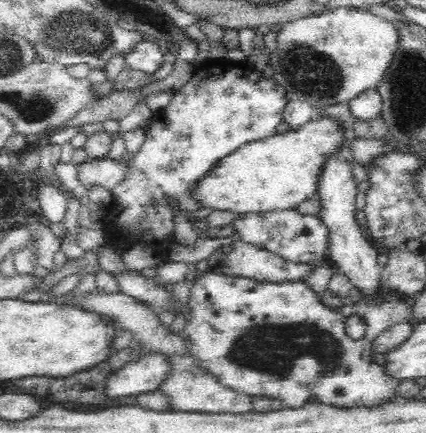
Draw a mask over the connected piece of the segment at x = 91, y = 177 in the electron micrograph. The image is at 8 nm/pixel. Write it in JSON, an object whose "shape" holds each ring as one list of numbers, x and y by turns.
{"shape":[[124,152,120,160,112,158,86,160,77,166,77,176,85,188,99,185,110,190,119,182,126,180,135,156]]}

